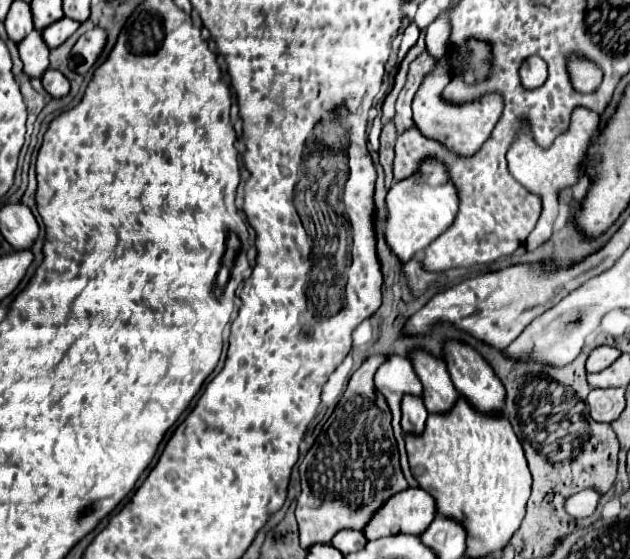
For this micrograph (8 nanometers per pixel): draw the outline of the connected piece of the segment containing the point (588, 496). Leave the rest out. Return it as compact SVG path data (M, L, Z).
M587 488L587 490L581 490L579 494L571 496L567 500L567 504L565 504L567 506L565 510L573 518L587 518L587 516L591 516L595 512L599 500L601 500L601 494L595 492L593 488Z

